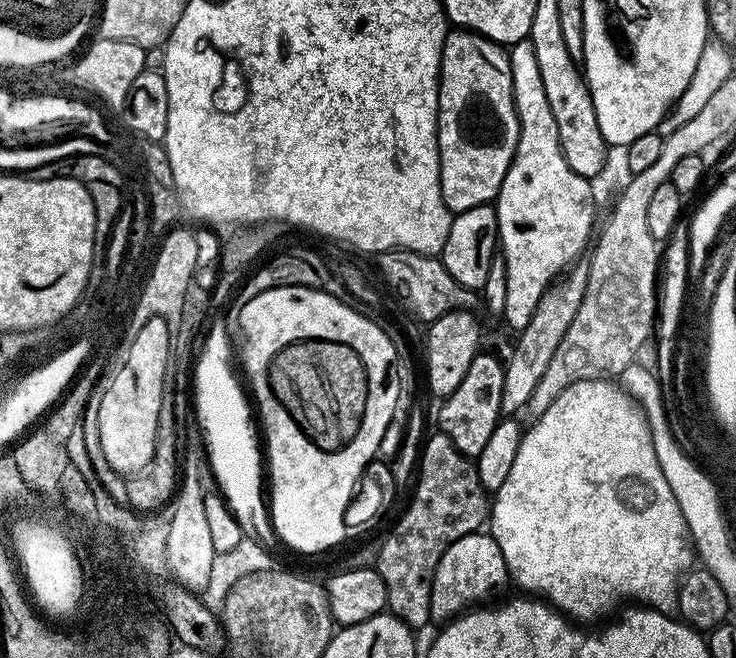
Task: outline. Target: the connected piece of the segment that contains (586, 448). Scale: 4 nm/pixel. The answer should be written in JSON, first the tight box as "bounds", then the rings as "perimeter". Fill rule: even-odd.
{"bounds":[490,379,694,622],"perimeter":[[[611,379],[583,380],[574,382],[574,386],[562,390],[562,394],[558,394],[558,398],[550,402],[550,410],[543,412],[531,423],[532,429],[529,427],[525,431],[522,442],[518,446],[514,466],[510,466],[510,475],[495,492],[490,504],[490,534],[498,542],[498,550],[502,550],[502,558],[506,558],[511,583],[513,585],[516,583],[520,587],[517,589],[525,593],[543,598],[553,608],[576,622],[588,622],[584,620],[596,620],[599,616],[606,615],[619,600],[639,602],[649,608],[657,608],[659,612],[671,613],[677,607],[676,599],[680,593],[682,573],[686,566],[693,563],[691,560],[694,560],[694,549],[688,527],[682,518],[682,510],[678,510],[678,501],[670,491],[670,482],[666,482],[666,477],[662,474],[662,466],[658,466],[658,454],[654,454],[650,426],[639,404],[619,383]]]}

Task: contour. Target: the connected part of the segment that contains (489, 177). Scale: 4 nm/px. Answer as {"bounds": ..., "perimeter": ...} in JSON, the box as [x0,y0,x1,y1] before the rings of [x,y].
{"bounds":[436,31,520,214],"perimeter":[[[449,31],[442,46],[438,91],[436,145],[440,147],[440,189],[446,206],[455,214],[495,201],[500,193],[502,178],[506,178],[506,170],[510,170],[510,162],[516,153],[520,123],[514,106],[508,52],[474,31]]]}

